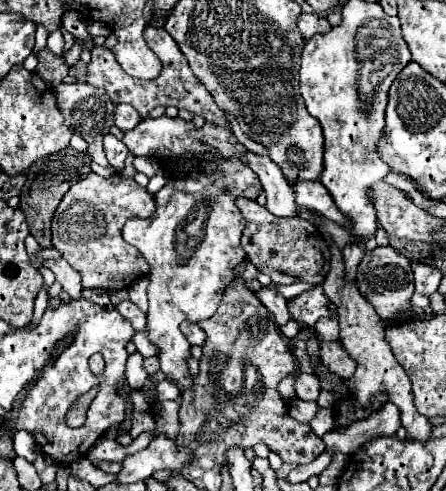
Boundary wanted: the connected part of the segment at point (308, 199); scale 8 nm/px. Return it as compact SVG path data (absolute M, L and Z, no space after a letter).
M303 180L303 182L293 182L293 190L295 190L295 202L299 208L309 208L315 210L323 216L327 216L329 220L341 224L345 222L345 216L337 210L331 194L325 190L325 186L319 180Z

